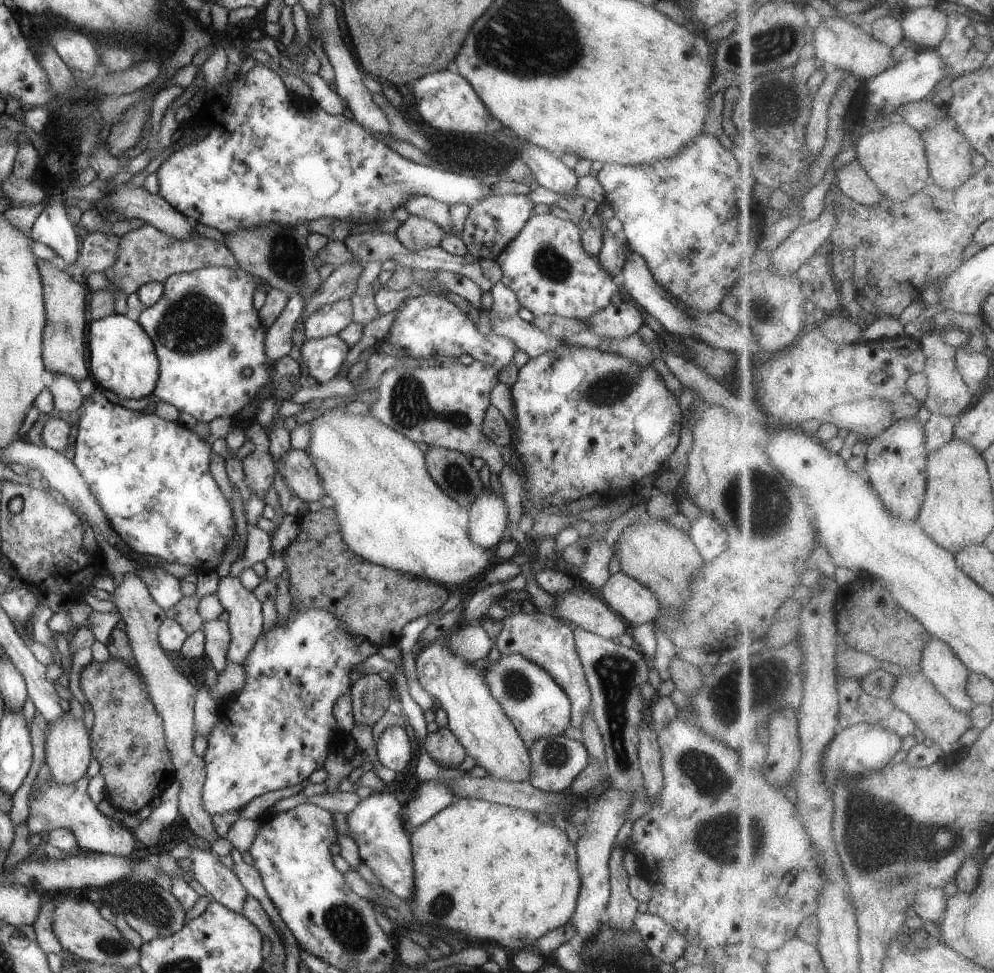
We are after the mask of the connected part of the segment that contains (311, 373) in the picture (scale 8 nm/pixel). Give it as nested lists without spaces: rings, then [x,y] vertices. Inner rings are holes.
[[[338,335],[308,339],[300,348],[307,381],[318,384],[332,381],[342,370],[350,350]]]

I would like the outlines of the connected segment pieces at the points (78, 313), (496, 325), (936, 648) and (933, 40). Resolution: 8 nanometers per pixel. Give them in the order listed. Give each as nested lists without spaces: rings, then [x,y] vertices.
[[[38,259],[38,269],[43,285],[46,326],[42,342],[44,367],[47,376],[66,374],[80,384],[91,375],[86,364],[86,300],[89,288],[84,281],[75,281],[70,274],[60,270],[60,263]]]
[[[488,311],[492,325],[492,333],[510,338],[518,346],[518,350],[528,354],[530,359],[538,358],[546,352],[558,350],[566,346],[562,338],[546,334],[535,325],[521,320],[518,315],[510,318],[498,318],[494,312]]]
[[[931,634],[921,667],[924,674],[938,686],[958,710],[972,714],[976,702],[969,692],[970,668],[942,638]]]
[[[934,6],[912,9],[902,22],[905,38],[918,50],[939,50],[950,33],[949,15]]]

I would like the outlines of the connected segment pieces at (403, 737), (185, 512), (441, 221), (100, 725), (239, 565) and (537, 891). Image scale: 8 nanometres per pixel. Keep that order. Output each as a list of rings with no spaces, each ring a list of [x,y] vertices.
[[[402,726],[384,728],[376,741],[378,760],[386,768],[402,772],[414,758],[414,746]]]
[[[100,388],[90,396],[83,398],[82,406],[80,406],[80,420],[78,420],[78,436],[74,447],[76,454],[72,463],[76,469],[82,474],[82,478],[86,480],[87,486],[90,486],[94,498],[98,500],[98,506],[102,508],[102,512],[106,514],[112,530],[122,538],[122,542],[128,546],[129,550],[138,555],[140,559],[162,560],[162,562],[178,563],[181,565],[190,565],[197,567],[198,573],[214,572],[218,570],[218,566],[224,558],[224,548],[234,540],[236,534],[236,520],[234,520],[234,512],[230,507],[228,500],[215,482],[210,473],[210,458],[212,458],[212,448],[210,442],[202,440],[196,432],[186,429],[178,422],[168,422],[159,418],[156,413],[144,414],[142,411],[127,410],[120,404],[110,403],[104,396]]]
[[[414,196],[404,202],[404,208],[410,215],[436,222],[444,230],[444,235],[453,234],[450,210],[444,202],[433,200],[428,196]]]
[[[114,657],[106,662],[92,661],[80,674],[80,689],[94,710],[91,750],[106,781],[105,798],[117,811],[133,815],[161,796],[176,779],[162,716],[148,696],[138,666],[130,665]]]
[[[247,522],[246,550],[244,558],[234,562],[230,568],[230,576],[240,576],[242,571],[253,568],[258,562],[263,562],[272,553],[271,536],[257,526]]]
[[[459,799],[458,802],[444,808],[439,814],[430,818],[428,822],[418,826],[410,834],[410,843],[413,855],[414,866],[414,898],[408,900],[407,904],[414,918],[424,924],[425,927],[446,929],[451,932],[458,932],[464,938],[476,940],[476,942],[496,942],[501,948],[510,948],[513,952],[522,950],[535,950],[534,943],[538,938],[548,934],[554,929],[560,928],[572,919],[577,899],[582,886],[582,876],[578,870],[576,859],[576,844],[570,841],[566,831],[560,830],[546,815],[538,820],[538,813],[520,808],[498,805],[484,800]]]

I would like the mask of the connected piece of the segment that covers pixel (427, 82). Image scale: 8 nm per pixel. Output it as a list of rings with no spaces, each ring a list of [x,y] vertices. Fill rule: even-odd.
[[[451,67],[447,70],[432,72],[414,82],[412,92],[418,102],[418,112],[426,124],[442,132],[456,134],[490,134],[502,131],[503,125],[490,115],[470,82],[457,74]]]

